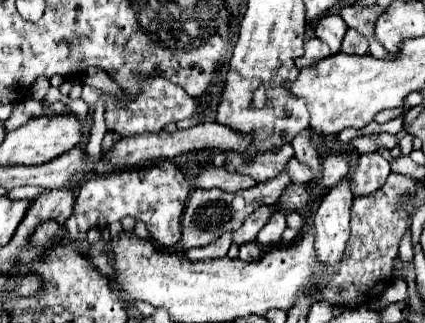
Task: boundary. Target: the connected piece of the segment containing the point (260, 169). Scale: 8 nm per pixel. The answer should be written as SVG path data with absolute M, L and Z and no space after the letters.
M290 143L282 145L280 149L274 149L274 151L256 153L252 157L240 155L240 153L228 153L226 161L224 161L224 169L230 173L248 175L254 181L266 181L266 179L280 175L284 171L286 161L292 155L294 155L294 149Z

